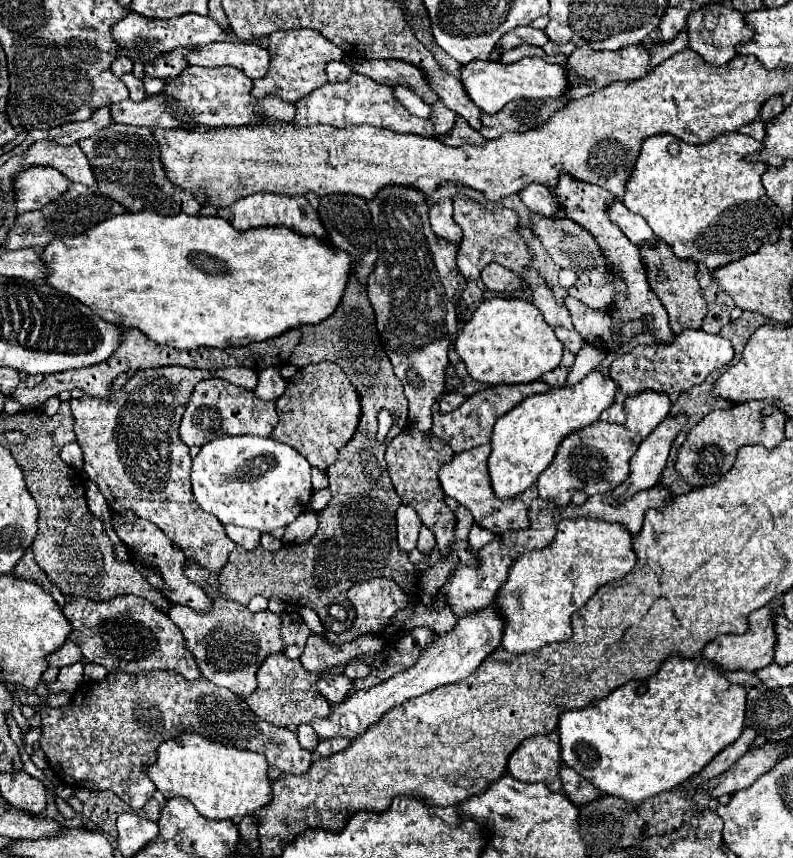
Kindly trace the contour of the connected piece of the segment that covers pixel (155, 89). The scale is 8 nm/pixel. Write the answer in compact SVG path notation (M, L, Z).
M146 77L143 79L144 88L148 95L158 94L164 90L164 80L160 78Z

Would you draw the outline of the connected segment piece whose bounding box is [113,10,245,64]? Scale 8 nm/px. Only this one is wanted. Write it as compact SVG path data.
M127 12L123 20L113 26L113 38L119 44L121 52L127 54L133 62L141 60L143 64L179 48L179 46L195 46L195 44L209 44L209 42L245 42L237 38L233 32L223 32L215 20L209 16L199 14L183 14L169 20L147 20L147 16L139 16L137 12Z

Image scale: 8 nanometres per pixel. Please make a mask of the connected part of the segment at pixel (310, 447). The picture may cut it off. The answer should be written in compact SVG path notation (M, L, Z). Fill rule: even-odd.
M319 362L309 364L305 368L299 368L297 374L287 382L287 390L277 400L277 414L279 424L271 432L271 438L293 446L297 452L301 452L311 466L319 470L327 470L337 460L337 450L341 450L357 432L361 406L359 406L359 394L355 392L355 386L347 380L347 374L341 372L341 368L335 362Z

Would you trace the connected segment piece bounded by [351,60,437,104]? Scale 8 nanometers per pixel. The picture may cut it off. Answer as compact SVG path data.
M359 60L351 62L351 68L379 84L405 86L427 104L437 102L435 92L431 92L431 84L427 84L427 76L423 76L423 72L415 68L415 64L407 64L401 60Z

